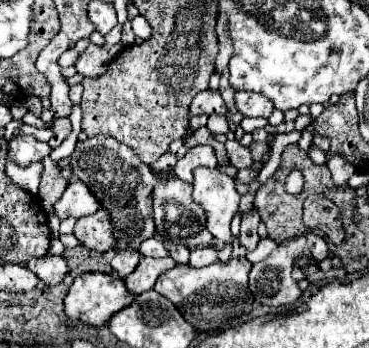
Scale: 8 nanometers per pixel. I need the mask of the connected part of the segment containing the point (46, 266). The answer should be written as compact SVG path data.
M44 255L44 257L30 257L30 261L26 263L46 285L58 285L64 275L68 273L68 265L64 257L56 257L56 255Z

